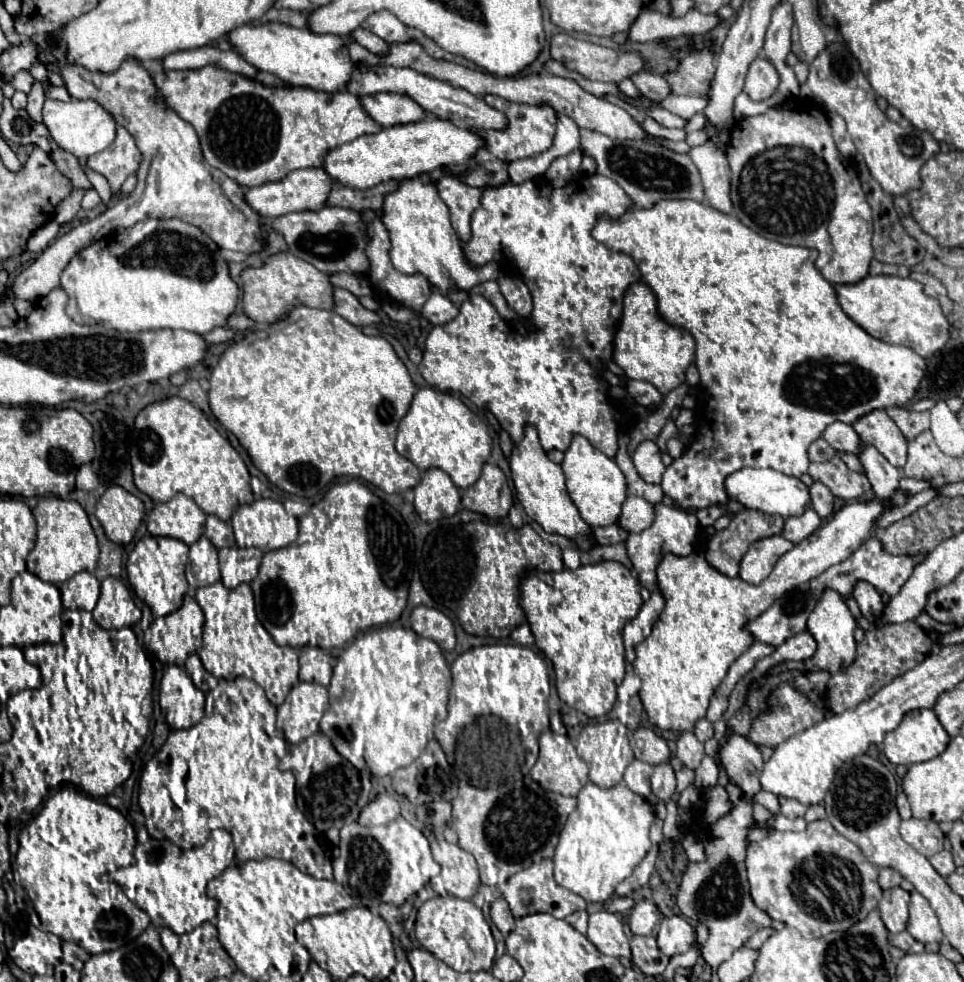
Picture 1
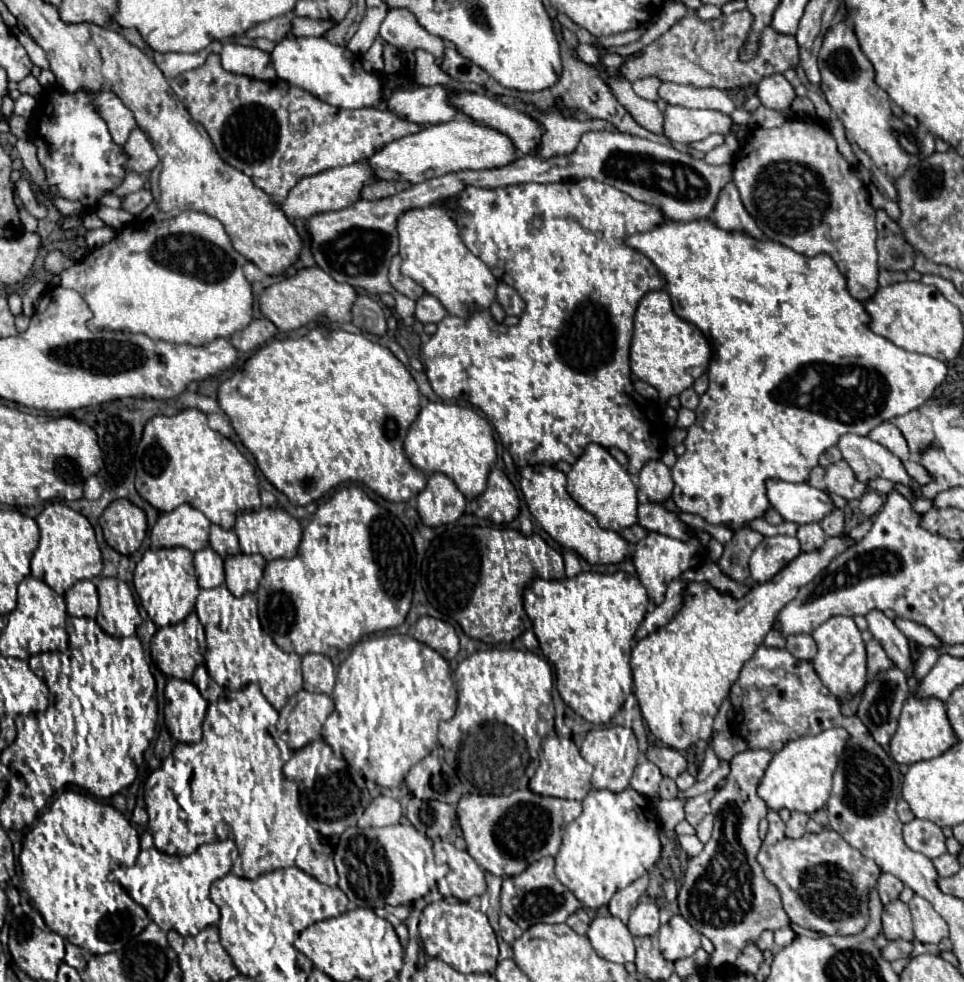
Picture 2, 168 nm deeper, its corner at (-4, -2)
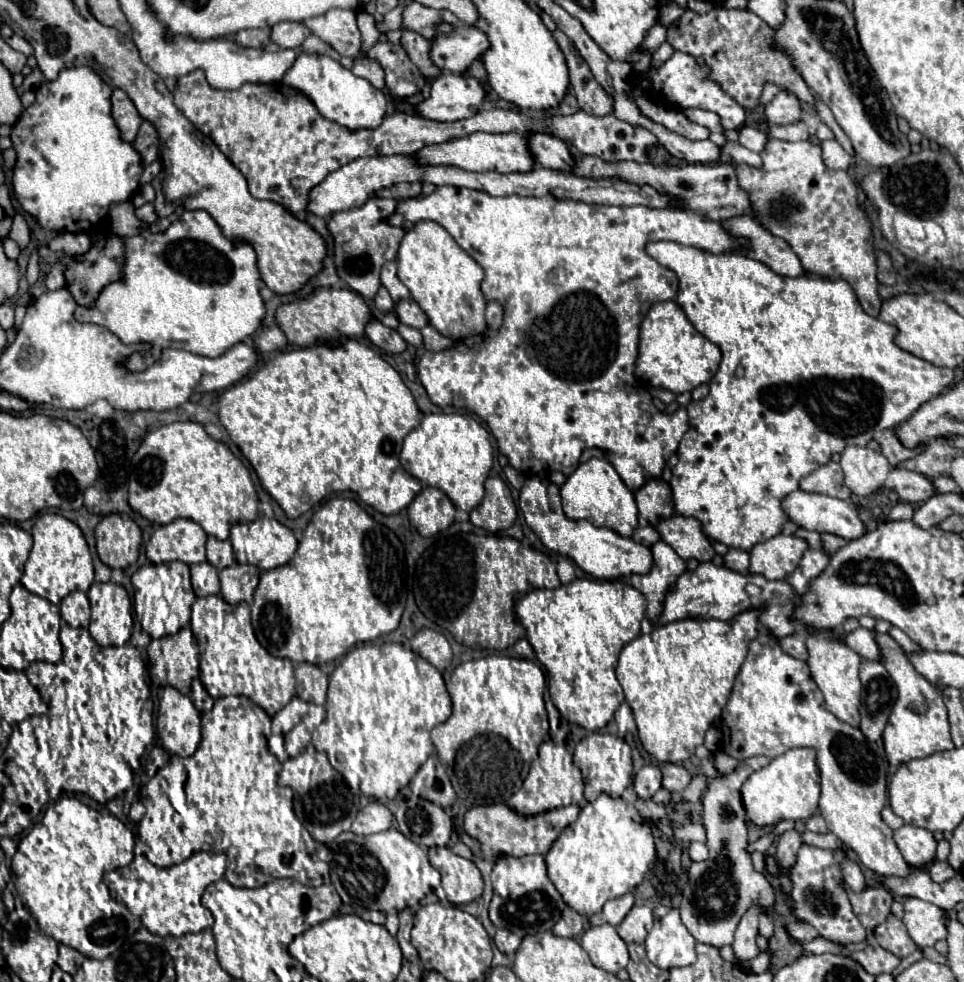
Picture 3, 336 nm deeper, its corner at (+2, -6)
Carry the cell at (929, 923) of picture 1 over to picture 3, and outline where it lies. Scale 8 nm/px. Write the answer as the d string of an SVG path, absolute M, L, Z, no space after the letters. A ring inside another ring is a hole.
M920 898L904 900L902 922L906 924L910 938L916 942L918 948L934 946L938 940L946 938L946 926L942 916L944 910L930 902L924 902Z

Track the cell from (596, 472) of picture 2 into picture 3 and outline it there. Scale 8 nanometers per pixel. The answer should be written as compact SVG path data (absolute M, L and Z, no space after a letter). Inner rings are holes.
M590 458L588 462L580 464L568 480L560 488L562 494L562 506L564 514L572 520L588 520L598 528L608 528L618 532L620 536L632 536L634 528L638 526L638 508L632 490L626 488L618 472L608 460Z

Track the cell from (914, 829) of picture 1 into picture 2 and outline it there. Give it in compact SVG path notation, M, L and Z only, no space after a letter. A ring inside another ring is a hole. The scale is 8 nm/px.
M914 818L912 822L904 824L904 842L910 850L924 854L926 858L934 860L942 854L946 854L946 844L944 844L944 834L942 828L936 826L930 820L920 820Z

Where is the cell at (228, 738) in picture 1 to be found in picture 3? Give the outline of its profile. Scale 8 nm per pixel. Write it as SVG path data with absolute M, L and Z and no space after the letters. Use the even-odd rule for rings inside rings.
M246 696L218 698L214 702L214 708L210 712L204 712L201 715L201 742L198 750L192 756L188 756L188 758L172 756L170 762L168 762L168 766L160 768L156 772L156 776L142 788L140 800L146 806L146 814L140 820L140 824L138 824L138 836L148 846L146 858L154 866L160 866L160 868L174 866L174 864L184 862L194 850L206 850L206 852L224 852L228 856L228 864L230 865L226 869L225 877L230 884L236 887L258 888L258 886L264 886L264 884L268 884L268 882L272 882L276 878L292 878L292 880L298 880L304 886L322 886L322 884L329 884L331 882L329 862L328 866L326 866L326 862L316 862L306 852L306 846L304 846L304 840L302 840L302 824L300 824L300 820L298 820L293 810L293 791L290 788L278 786L278 764L280 762L268 750L268 742L266 742L266 734L264 734L264 722L266 722L266 718L268 718L266 712L258 704L250 702Z

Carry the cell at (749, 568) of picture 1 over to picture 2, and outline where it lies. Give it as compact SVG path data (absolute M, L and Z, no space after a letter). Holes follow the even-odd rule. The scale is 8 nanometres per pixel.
M772 536L764 538L752 558L750 558L750 576L756 582L772 580L786 564L790 564L800 554L798 538L792 536Z

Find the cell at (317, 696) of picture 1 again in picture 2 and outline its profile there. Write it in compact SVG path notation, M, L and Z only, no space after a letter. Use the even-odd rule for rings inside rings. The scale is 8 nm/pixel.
M300 690L279 711L277 726L287 727L287 744L297 750L320 738L324 720L334 712L334 702L326 694L312 694Z

